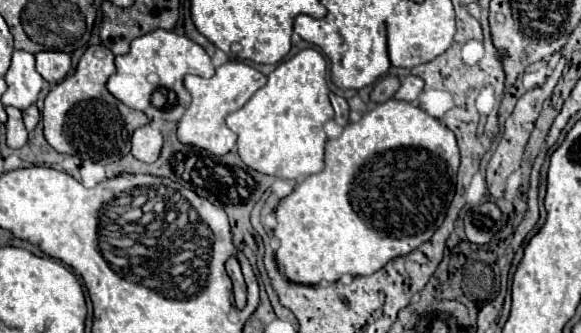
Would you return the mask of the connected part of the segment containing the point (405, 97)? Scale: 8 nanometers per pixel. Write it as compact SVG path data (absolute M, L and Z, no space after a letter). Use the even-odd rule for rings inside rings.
M409 75L409 77L403 79L399 91L395 93L395 99L413 103L413 101L417 101L417 97L419 97L421 91L423 91L423 79L421 77L415 77L415 75Z

